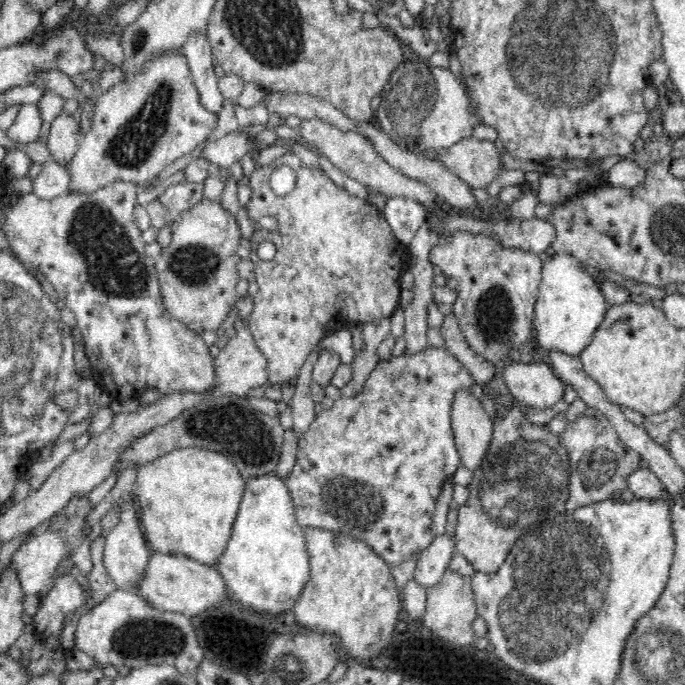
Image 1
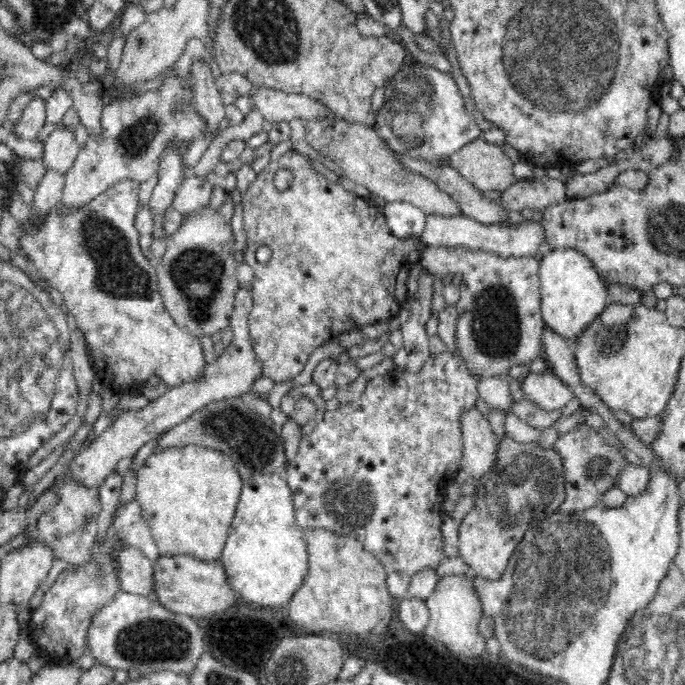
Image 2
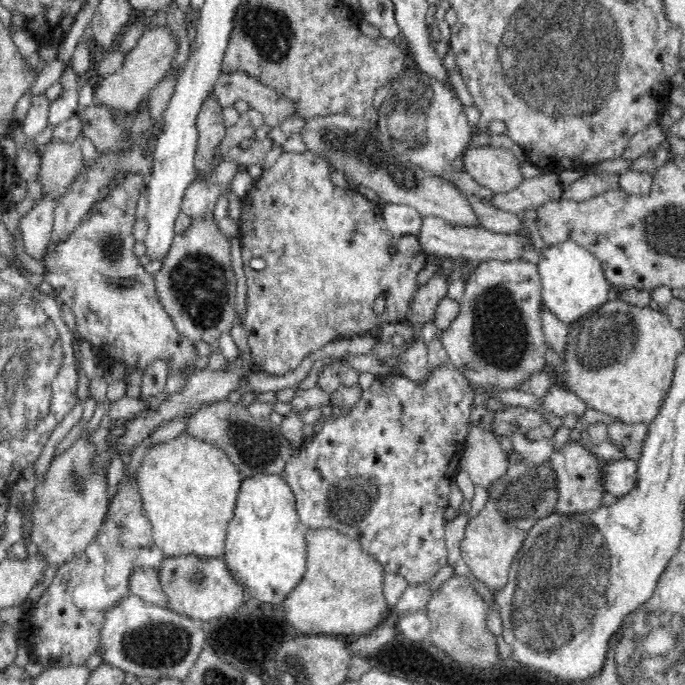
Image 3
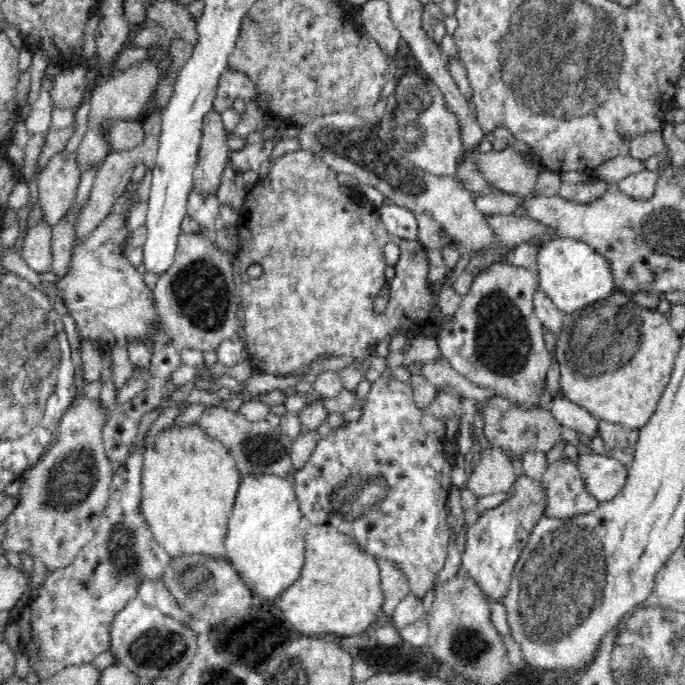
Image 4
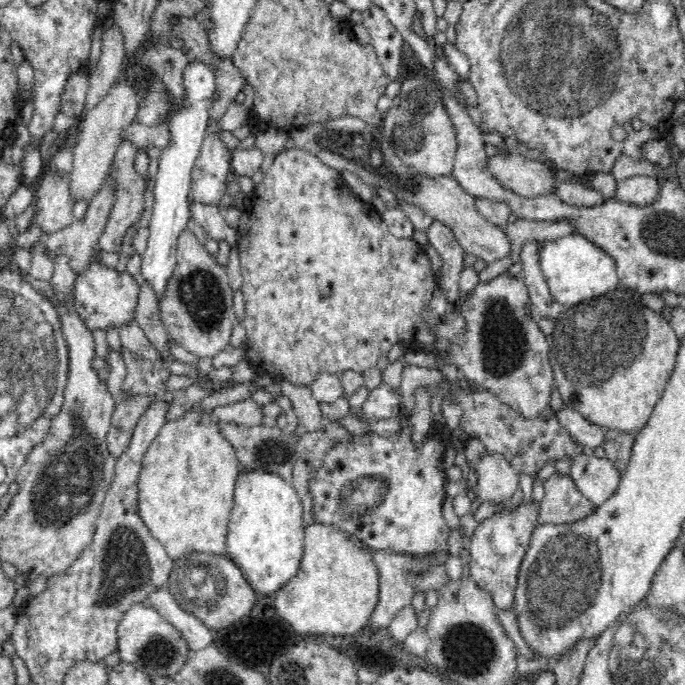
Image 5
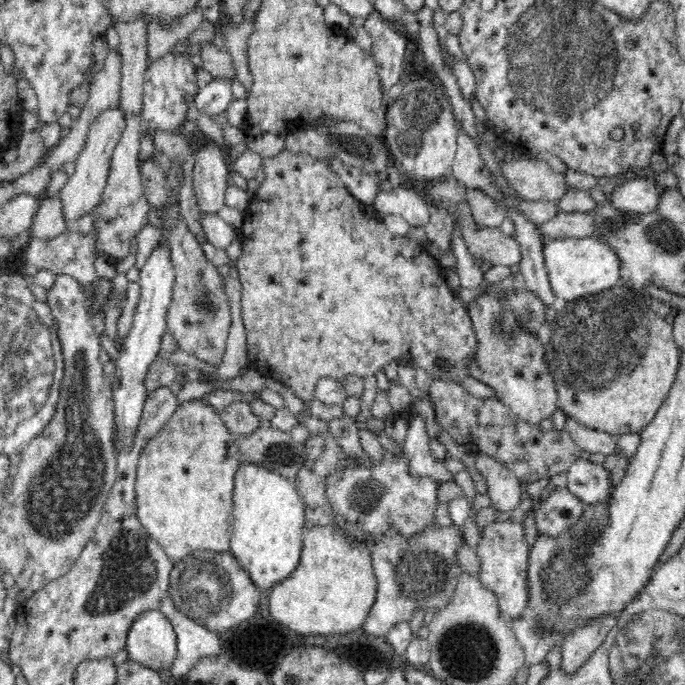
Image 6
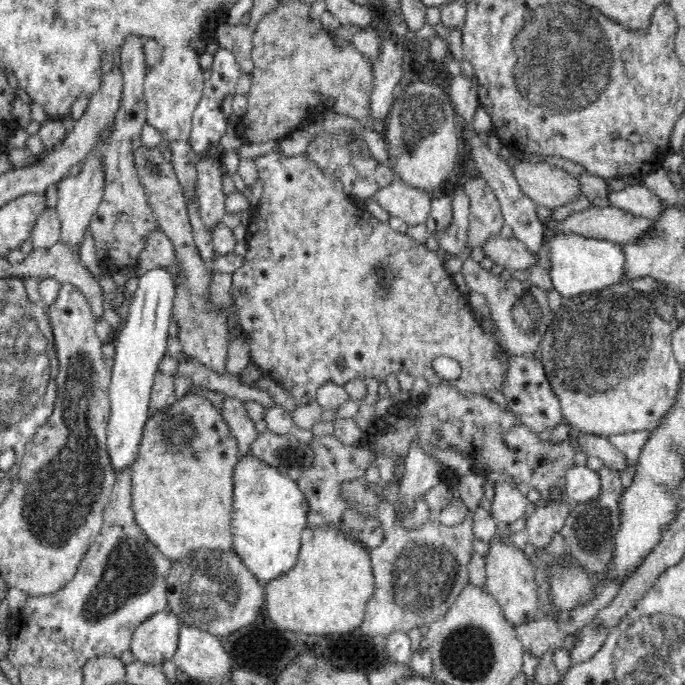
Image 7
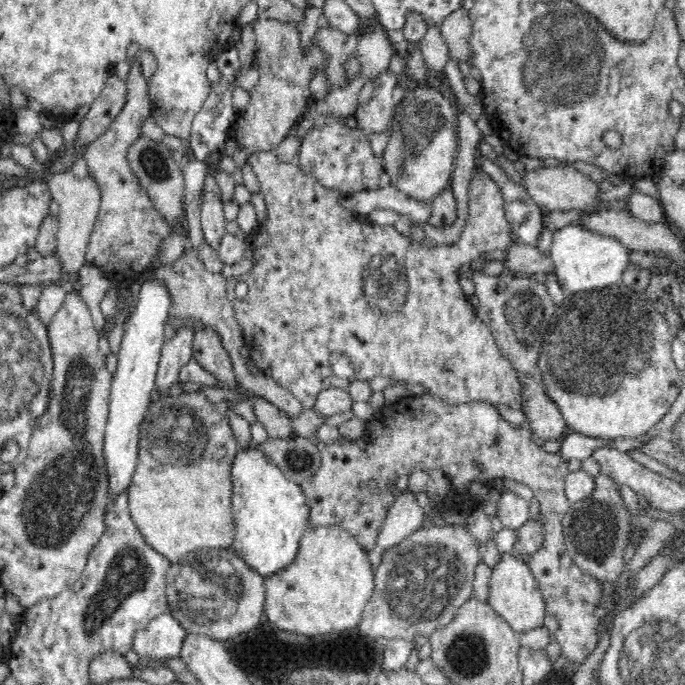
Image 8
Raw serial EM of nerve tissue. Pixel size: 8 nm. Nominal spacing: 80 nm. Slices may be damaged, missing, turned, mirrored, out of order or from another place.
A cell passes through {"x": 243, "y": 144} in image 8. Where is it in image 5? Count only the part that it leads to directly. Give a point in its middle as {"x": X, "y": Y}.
{"x": 305, "y": 67}

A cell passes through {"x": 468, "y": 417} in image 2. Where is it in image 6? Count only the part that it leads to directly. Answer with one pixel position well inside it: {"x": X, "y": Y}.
{"x": 504, "y": 490}

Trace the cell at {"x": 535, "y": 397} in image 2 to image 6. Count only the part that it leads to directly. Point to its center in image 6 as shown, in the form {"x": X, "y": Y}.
{"x": 593, "y": 441}

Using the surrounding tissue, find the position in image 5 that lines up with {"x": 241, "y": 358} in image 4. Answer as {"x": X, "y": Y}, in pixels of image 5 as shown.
{"x": 241, "y": 358}

